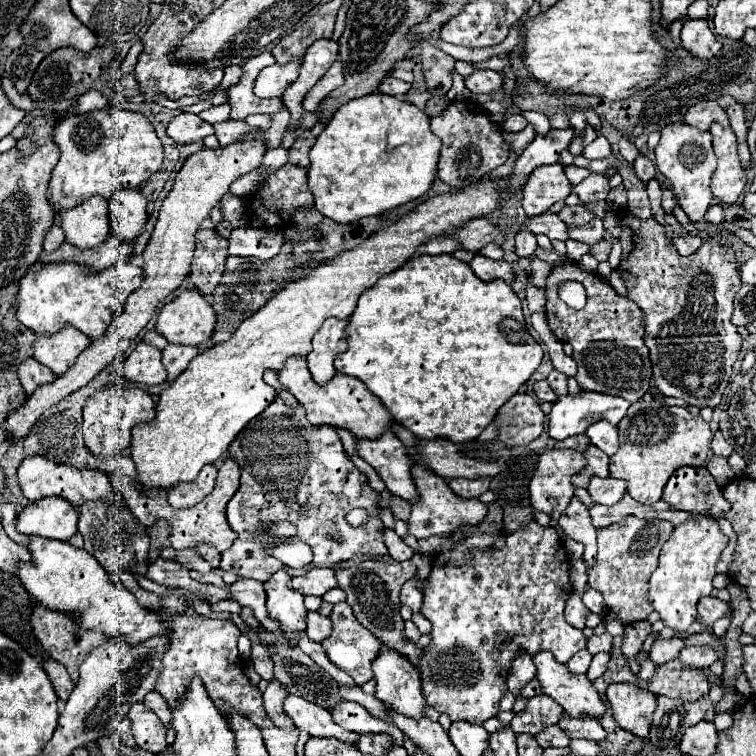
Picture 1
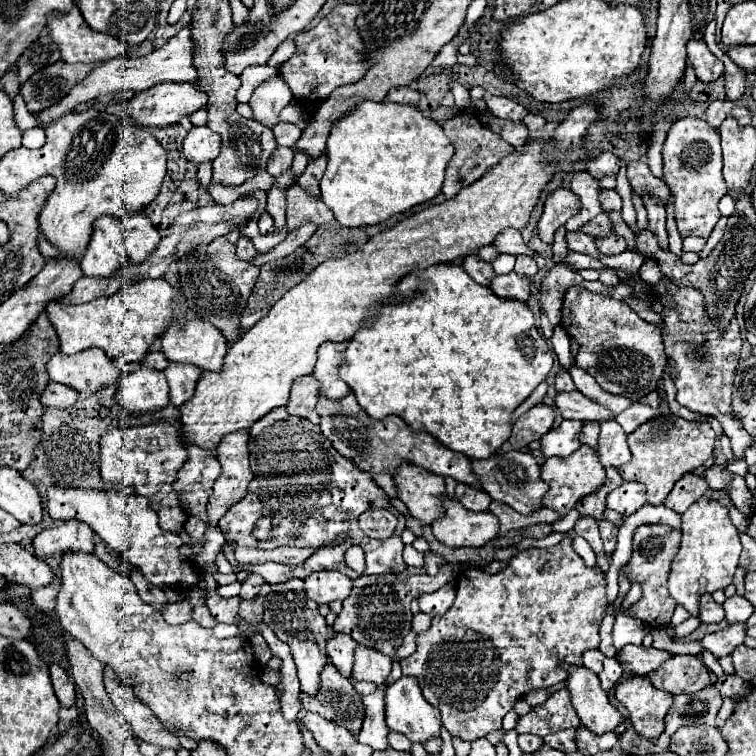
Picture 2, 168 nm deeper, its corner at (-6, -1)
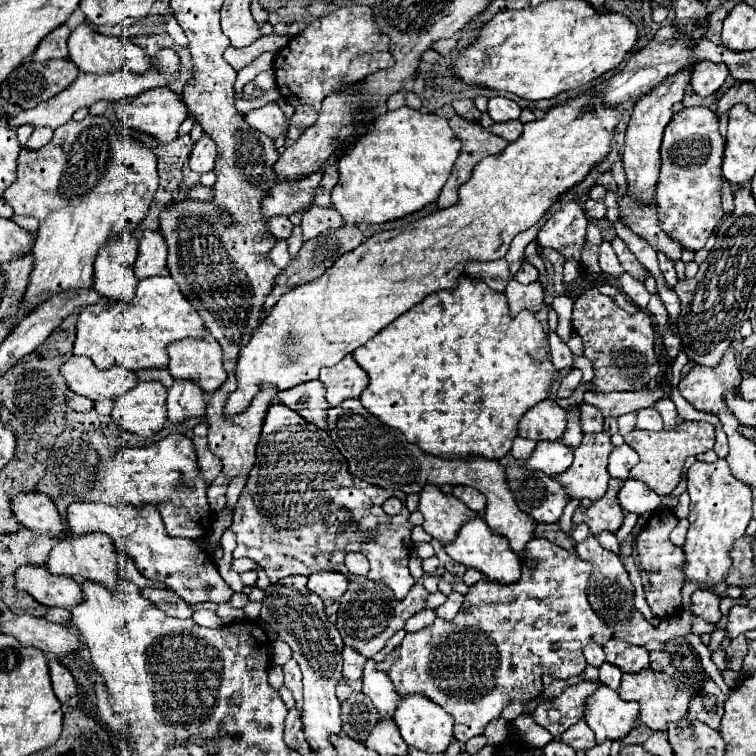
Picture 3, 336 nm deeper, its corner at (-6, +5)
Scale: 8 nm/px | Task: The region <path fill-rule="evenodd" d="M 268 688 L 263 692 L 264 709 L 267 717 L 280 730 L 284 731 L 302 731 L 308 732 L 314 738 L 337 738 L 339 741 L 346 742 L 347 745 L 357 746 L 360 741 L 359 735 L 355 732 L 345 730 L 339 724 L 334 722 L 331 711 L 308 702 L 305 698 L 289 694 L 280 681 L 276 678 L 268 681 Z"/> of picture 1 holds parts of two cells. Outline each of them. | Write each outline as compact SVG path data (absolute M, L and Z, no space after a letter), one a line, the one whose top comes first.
M274 677L268 681L267 687L263 692L264 709L267 717L280 730L297 731L298 729L296 729L294 722L286 715L286 711L283 708L283 702L289 693L282 687L280 681Z
M289 694L283 702L283 708L296 729L308 732L311 737L337 738L351 746L357 746L360 741L358 734L345 730L334 722L331 711L326 711L305 698Z

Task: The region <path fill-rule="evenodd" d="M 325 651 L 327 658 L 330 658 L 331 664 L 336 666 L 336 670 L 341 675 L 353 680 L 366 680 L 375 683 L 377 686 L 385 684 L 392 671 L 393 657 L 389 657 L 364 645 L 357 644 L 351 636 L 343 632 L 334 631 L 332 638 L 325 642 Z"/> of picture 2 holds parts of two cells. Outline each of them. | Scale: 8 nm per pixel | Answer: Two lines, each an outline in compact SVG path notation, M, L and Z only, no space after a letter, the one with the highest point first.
M334 631L332 638L325 642L325 651L327 658L330 658L331 664L336 666L336 670L341 675L351 679L353 667L353 655L357 647L356 641L351 636L343 632Z
M357 644L353 655L353 680L366 680L377 686L385 684L392 671L393 657L364 645Z

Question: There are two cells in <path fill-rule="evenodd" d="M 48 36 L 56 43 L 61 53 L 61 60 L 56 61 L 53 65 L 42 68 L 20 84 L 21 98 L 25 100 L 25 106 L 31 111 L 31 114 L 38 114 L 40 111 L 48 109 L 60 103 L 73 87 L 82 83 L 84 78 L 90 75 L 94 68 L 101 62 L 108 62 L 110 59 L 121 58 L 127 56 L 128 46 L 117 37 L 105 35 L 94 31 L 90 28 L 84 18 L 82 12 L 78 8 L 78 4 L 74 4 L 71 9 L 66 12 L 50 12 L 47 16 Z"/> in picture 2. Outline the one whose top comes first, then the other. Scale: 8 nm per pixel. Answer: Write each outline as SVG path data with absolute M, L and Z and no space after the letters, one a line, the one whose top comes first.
M74 4L71 9L66 12L50 12L47 16L48 36L56 43L61 53L61 60L68 63L96 63L108 62L110 59L121 58L127 56L128 46L117 37L105 35L94 31L90 28L84 18L82 12L78 8L78 4Z
M60 60L42 68L20 84L21 98L25 100L25 106L31 114L38 114L60 103L73 87L82 83L84 78L90 75L96 63L68 63Z

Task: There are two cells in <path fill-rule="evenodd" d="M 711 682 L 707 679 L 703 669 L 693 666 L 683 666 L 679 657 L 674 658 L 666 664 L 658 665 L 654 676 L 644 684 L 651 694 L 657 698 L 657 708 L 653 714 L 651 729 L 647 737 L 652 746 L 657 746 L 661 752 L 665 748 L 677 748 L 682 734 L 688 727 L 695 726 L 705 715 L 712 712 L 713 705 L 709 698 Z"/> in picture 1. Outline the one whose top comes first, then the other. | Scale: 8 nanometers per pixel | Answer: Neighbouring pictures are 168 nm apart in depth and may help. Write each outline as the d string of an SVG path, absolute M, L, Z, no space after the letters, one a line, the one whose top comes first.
M679 657L658 665L654 676L644 684L655 696L669 696L683 701L694 701L709 695L710 685L703 669L683 666Z
M661 695L656 698L657 708L653 714L647 739L652 746L661 749L661 752L665 748L678 749L684 731L705 720L705 715L713 710L709 695L694 701L683 701Z

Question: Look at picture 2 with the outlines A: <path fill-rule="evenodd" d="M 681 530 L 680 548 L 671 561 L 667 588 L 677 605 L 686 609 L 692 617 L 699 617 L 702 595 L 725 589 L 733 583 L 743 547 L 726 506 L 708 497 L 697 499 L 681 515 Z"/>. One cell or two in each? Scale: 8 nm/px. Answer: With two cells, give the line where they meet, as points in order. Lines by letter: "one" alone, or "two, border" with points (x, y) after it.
A: one

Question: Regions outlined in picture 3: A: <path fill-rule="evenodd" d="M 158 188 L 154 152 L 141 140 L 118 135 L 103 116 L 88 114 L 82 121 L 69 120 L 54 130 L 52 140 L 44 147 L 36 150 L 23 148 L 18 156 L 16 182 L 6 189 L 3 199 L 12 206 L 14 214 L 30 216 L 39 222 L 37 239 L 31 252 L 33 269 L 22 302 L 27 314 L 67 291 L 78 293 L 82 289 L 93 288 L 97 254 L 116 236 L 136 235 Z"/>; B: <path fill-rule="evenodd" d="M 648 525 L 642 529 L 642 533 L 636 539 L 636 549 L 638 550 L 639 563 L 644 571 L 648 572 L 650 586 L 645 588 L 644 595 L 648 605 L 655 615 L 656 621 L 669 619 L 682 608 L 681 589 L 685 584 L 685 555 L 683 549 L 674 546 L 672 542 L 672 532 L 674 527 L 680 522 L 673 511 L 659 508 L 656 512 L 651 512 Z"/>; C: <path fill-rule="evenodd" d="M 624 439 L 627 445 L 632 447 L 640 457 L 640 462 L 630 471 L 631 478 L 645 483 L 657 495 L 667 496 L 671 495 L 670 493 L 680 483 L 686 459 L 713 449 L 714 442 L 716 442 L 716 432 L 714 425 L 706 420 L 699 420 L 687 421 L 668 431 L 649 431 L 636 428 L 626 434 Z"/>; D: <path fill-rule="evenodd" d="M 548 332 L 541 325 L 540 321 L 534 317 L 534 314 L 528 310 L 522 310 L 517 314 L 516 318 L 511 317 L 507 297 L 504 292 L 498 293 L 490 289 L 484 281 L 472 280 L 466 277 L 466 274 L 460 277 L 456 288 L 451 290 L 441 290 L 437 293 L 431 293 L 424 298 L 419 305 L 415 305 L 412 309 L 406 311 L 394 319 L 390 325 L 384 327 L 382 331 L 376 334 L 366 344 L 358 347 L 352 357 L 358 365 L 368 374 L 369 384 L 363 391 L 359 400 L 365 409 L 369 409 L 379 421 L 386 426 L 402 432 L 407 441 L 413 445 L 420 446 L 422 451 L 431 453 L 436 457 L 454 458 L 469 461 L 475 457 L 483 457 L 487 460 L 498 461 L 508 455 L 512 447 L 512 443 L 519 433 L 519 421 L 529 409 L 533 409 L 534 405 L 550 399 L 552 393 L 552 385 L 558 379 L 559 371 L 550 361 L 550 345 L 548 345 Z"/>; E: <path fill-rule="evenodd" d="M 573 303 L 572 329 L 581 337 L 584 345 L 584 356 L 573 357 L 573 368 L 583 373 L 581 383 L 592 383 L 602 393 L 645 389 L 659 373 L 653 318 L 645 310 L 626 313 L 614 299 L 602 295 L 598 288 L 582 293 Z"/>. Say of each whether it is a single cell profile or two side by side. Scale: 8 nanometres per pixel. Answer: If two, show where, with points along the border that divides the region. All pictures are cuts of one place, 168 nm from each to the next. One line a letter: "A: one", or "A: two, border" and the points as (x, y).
A: one
B: one
C: one
D: one
E: two, border (583, 356), (593, 364), (592, 382)

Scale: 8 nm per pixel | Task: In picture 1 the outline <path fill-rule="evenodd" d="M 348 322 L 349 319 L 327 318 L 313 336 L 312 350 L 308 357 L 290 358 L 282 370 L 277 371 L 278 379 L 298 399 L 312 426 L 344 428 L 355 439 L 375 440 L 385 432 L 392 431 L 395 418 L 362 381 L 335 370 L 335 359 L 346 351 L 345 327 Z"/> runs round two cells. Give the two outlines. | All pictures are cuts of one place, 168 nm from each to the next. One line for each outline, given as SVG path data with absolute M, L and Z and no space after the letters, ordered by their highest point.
M327 318L312 339L312 350L307 360L313 382L325 385L336 374L335 359L346 351L345 327L349 319Z
M299 357L290 358L282 370L277 371L277 373L278 379L286 390L298 399L298 403L306 413L308 423L312 426L344 428L355 439L368 440L375 440L385 432L392 431L392 423L394 423L395 418L390 415L390 411L386 409L379 398L372 394L358 378L337 373L330 382L319 385L313 382L307 360Z

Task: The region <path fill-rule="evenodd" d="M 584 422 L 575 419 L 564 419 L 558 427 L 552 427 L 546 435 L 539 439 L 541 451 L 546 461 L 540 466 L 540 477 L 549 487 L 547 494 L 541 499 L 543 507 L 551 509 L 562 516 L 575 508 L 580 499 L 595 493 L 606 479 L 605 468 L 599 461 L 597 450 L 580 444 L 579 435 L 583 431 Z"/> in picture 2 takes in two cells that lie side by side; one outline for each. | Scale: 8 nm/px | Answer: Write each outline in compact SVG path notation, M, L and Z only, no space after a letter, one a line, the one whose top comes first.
M564 419L558 427L552 427L552 430L539 439L543 457L563 458L577 451L581 447L579 435L583 427L584 422L575 419Z
M581 444L581 447L568 457L552 457L545 460L540 466L540 477L549 489L541 499L541 503L543 507L560 513L562 516L567 515L571 509L575 508L576 503L585 495L595 493L606 479L605 468L599 461L597 450L591 449L588 445Z

